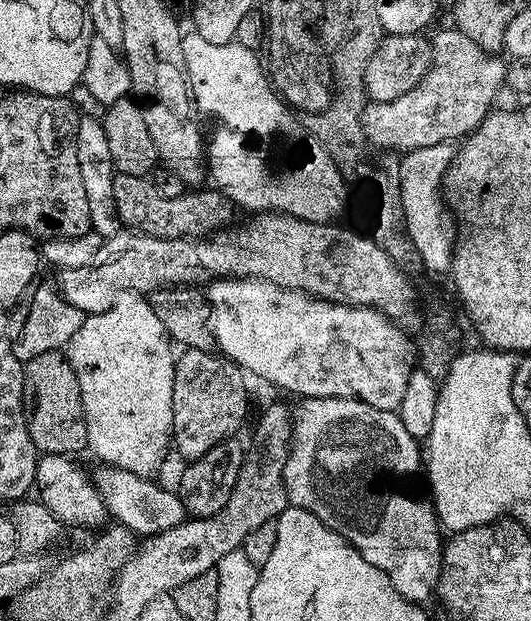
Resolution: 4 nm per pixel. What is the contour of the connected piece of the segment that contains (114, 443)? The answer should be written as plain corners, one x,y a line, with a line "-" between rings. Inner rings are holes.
119,293
113,301
110,302
108,311
103,313
91,313
85,318
80,327
80,331
76,331
76,335
72,335
68,346
68,356
72,371
76,371
76,383
80,383
80,399
84,407
84,419
88,427
88,449
92,454
95,453
99,457
99,462
105,463
107,466
123,468
124,471
134,472
135,475
142,478
153,478
154,472
162,465
162,460
166,457
166,448
169,450
172,445
172,383
174,382
174,362
176,360
175,350
170,350
172,339
166,334
165,323
158,318
158,311
150,304
149,300
140,293

